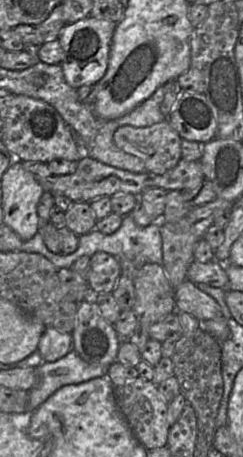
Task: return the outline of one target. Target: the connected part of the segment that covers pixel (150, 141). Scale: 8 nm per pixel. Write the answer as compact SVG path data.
M168 119L149 127L122 126L113 134L115 145L140 158L147 172L163 174L181 159L181 141Z

